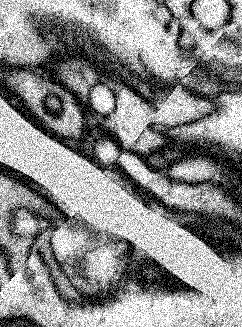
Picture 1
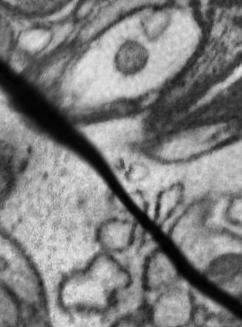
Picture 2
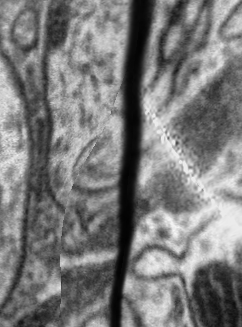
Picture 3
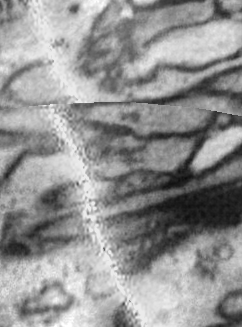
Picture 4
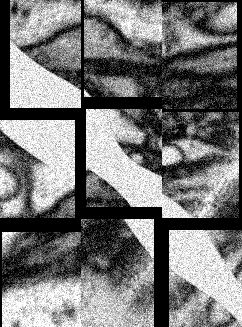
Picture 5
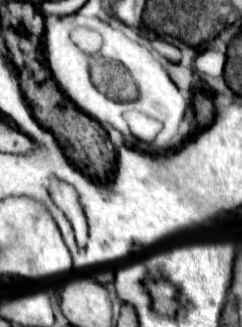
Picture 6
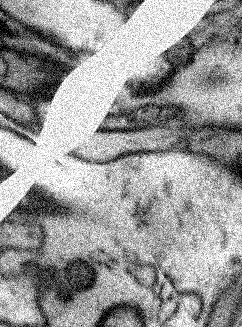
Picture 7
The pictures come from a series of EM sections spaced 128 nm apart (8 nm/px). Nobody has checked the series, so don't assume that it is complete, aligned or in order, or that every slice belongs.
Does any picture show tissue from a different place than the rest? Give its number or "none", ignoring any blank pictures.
3

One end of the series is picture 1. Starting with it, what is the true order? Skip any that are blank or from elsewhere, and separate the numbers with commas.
1, 5, 4, 7, 2, 6

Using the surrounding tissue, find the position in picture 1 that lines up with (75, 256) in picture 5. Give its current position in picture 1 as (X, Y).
(192, 204)

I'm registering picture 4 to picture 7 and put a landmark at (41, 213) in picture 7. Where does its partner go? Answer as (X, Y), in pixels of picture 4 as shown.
(205, 214)

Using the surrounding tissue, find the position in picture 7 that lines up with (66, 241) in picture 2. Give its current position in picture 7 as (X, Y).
(197, 256)

